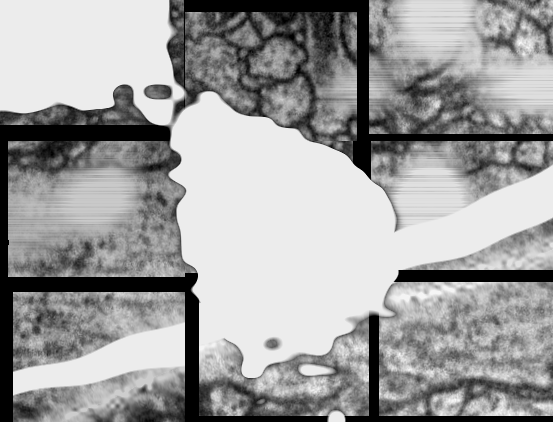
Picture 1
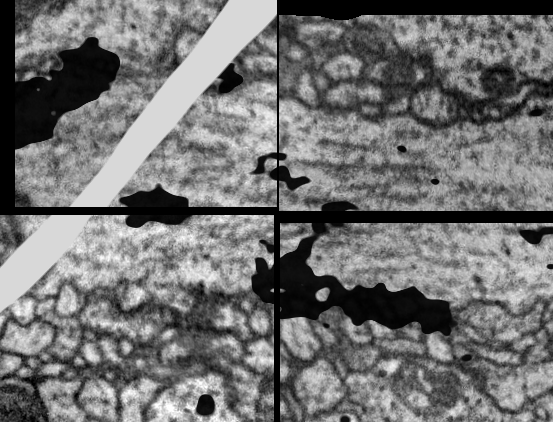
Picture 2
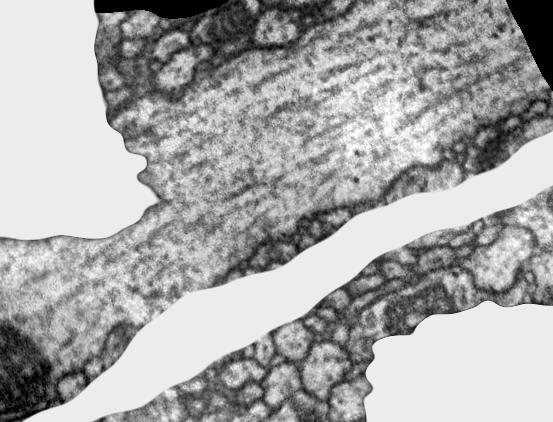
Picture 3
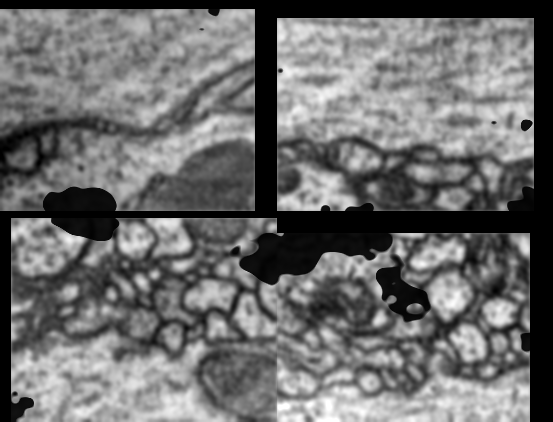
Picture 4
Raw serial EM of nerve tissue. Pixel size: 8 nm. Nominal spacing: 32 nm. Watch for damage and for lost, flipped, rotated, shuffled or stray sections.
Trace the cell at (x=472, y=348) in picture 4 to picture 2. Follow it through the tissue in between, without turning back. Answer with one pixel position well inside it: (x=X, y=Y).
(x=295, y=331)

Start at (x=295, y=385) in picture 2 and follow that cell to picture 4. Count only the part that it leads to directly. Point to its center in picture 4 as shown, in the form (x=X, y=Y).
(x=449, y=294)

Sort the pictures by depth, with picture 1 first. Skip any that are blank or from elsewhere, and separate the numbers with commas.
1, 3, 2, 4

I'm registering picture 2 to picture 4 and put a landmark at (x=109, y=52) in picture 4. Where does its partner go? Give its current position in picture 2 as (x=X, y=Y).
(x=100, y=142)

